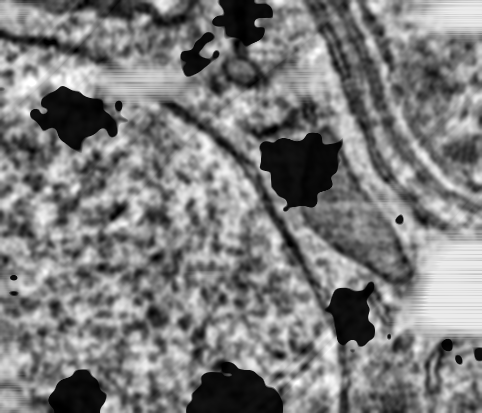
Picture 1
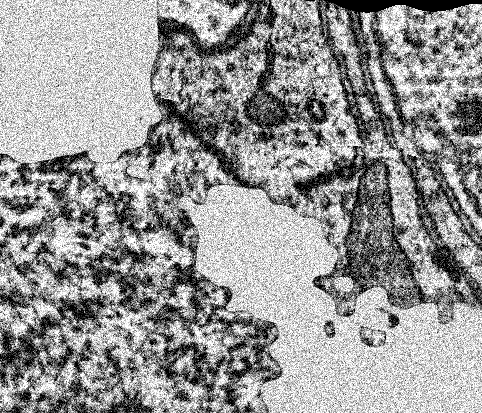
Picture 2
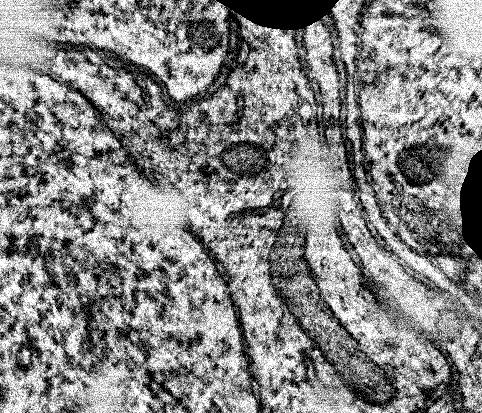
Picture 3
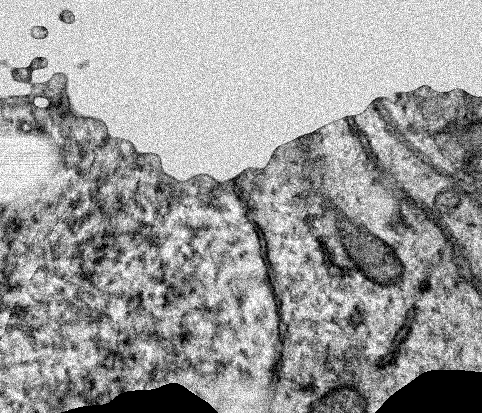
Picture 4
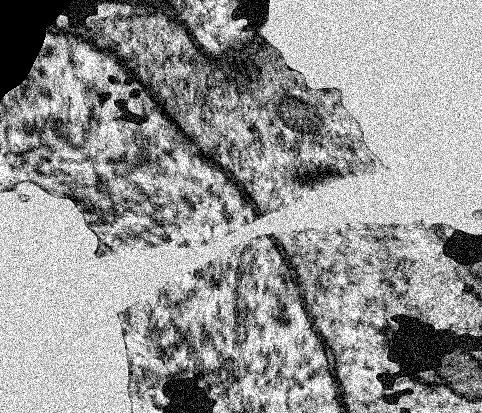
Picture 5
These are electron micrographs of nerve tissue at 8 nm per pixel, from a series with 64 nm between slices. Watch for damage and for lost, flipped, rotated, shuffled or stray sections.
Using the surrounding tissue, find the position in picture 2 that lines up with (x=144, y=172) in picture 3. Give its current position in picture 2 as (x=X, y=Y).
(x=210, y=150)

